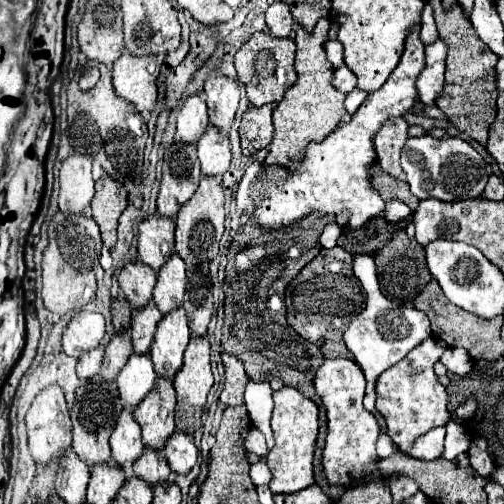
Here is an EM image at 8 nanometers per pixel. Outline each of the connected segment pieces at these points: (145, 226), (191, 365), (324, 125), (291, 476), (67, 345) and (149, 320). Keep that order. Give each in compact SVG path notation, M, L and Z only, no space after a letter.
M151 215L139 223L139 259L159 271L175 249L175 221Z
M191 335L189 347L185 351L185 363L181 365L181 371L177 371L173 379L175 391L177 391L177 407L175 407L175 425L177 431L183 433L195 433L201 427L201 413L205 409L207 393L213 387L213 373L211 373L211 363L209 363L209 339Z
M319 19L313 31L305 31L299 27L295 31L295 43L297 43L297 55L295 55L295 69L297 69L297 83L289 87L281 99L281 103L275 105L273 109L273 127L275 135L269 147L269 155L263 161L263 167L267 165L283 165L293 163L293 159L301 159L301 151L309 143L319 143L335 131L345 119L347 111L343 107L345 93L337 91L331 85L333 77L333 65L325 57L323 43L327 41L327 31L329 31L329 19Z
M285 387L277 393L273 393L275 409L271 417L271 429L275 437L275 447L267 453L265 461L273 473L273 479L269 483L271 493L297 493L313 483L313 453L315 453L315 441L317 441L317 405L303 397L297 389Z
M81 311L73 315L63 331L63 351L67 355L79 357L83 351L89 351L101 345L105 335L105 319L97 311Z
M149 301L149 307L141 307L141 311L131 311L131 339L135 353L147 353L161 321L161 311L157 311L155 303Z

